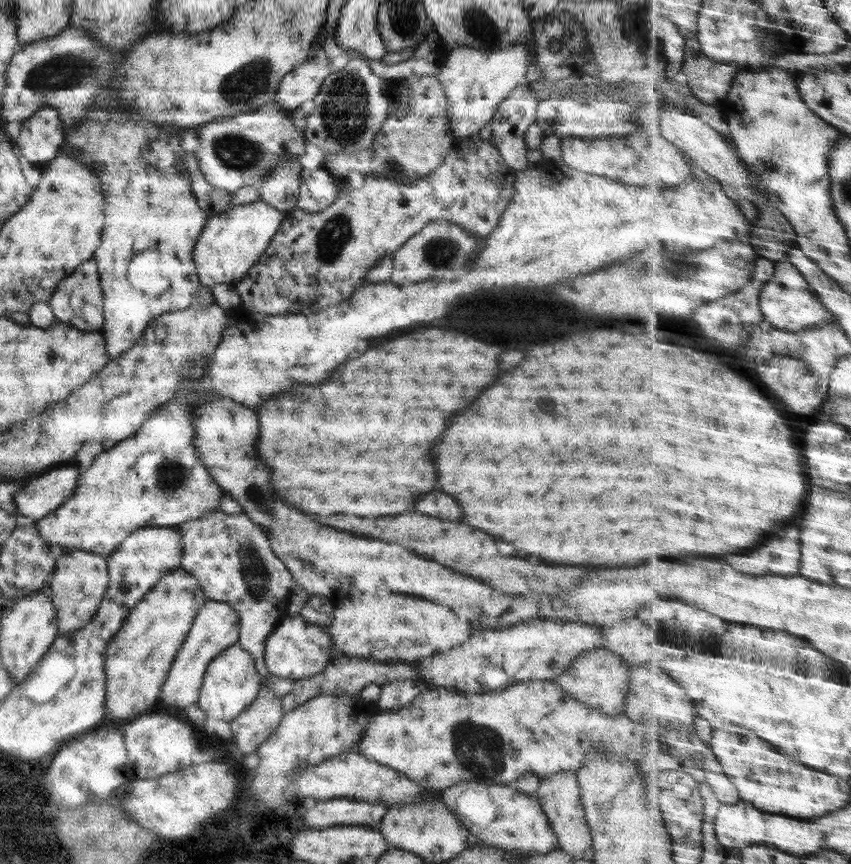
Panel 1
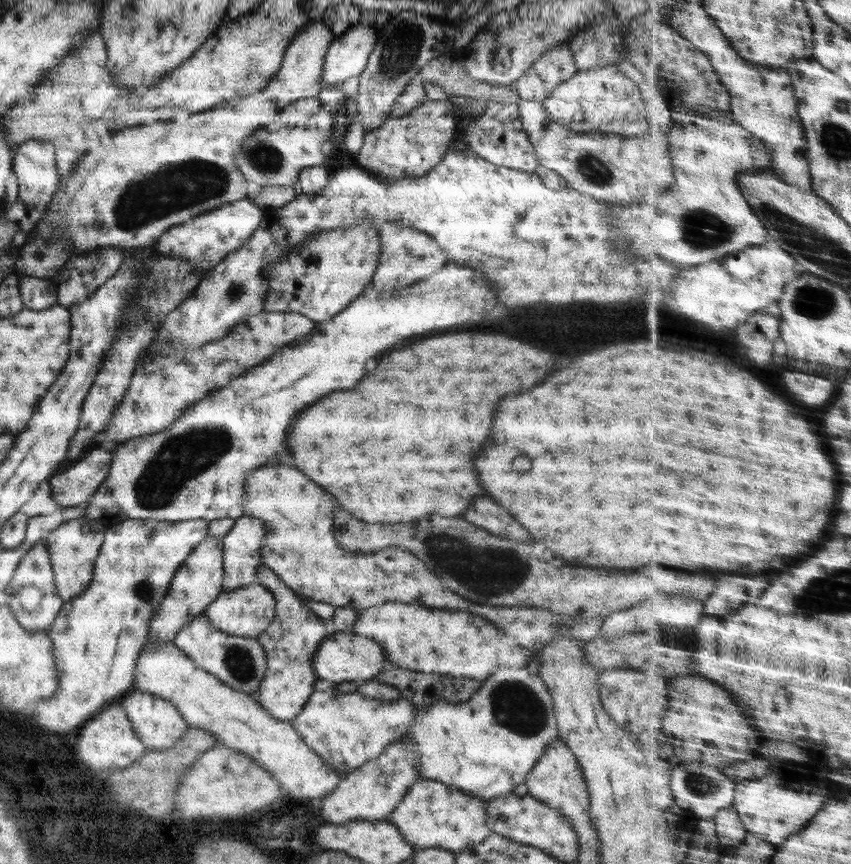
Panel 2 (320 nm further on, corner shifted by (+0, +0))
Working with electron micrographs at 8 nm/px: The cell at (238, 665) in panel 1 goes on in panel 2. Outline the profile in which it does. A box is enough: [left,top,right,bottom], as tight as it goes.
[172,612,266,695]

